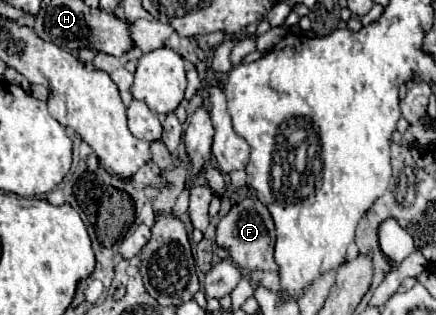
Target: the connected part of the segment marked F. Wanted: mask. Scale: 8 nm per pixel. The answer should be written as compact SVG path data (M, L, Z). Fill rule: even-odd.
M246 197L232 205L228 215L224 215L216 225L216 245L222 247L228 257L240 269L262 269L262 271L278 271L274 263L274 221L270 211L256 197Z

